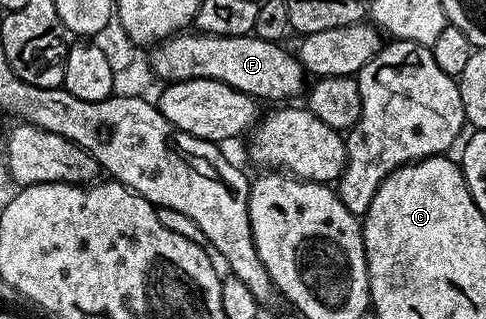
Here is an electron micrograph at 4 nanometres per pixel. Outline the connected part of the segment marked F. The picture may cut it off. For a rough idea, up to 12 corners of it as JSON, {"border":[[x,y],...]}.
{"border":[[184,30],[151,49],[164,82],[210,78],[288,102],[306,73],[283,43]]}

